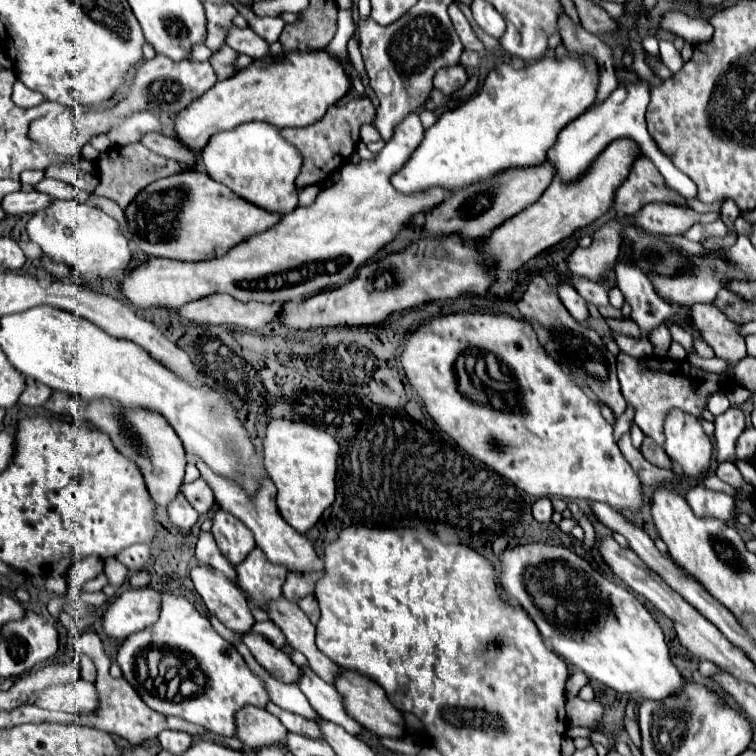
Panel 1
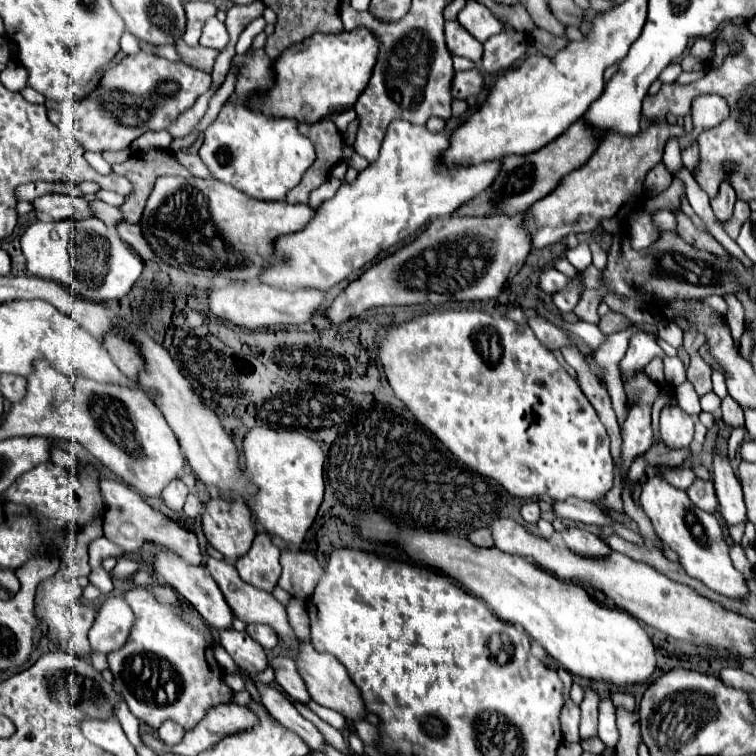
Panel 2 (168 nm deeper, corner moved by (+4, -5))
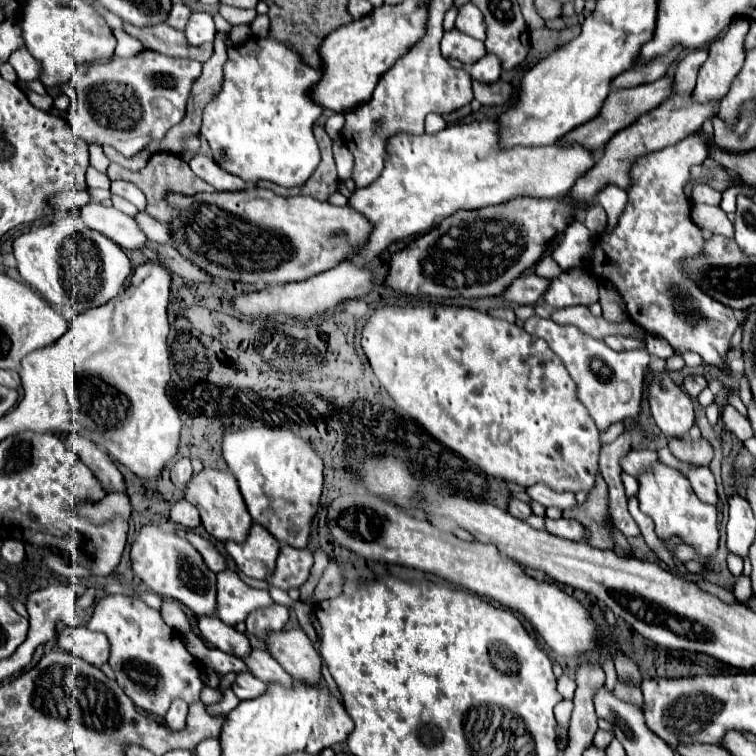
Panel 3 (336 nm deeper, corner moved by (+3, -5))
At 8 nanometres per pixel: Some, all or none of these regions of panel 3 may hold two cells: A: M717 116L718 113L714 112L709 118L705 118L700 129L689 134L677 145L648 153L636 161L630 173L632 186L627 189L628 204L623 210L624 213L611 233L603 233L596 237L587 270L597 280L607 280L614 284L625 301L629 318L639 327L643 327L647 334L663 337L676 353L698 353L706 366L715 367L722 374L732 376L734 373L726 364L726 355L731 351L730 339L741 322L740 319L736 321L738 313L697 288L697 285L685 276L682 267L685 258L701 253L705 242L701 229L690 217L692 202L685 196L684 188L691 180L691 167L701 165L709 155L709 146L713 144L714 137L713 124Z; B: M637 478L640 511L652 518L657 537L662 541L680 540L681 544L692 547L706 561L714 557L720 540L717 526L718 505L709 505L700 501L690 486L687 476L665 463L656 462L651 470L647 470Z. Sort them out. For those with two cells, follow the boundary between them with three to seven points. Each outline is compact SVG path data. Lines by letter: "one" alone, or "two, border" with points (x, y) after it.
A: one
B: one

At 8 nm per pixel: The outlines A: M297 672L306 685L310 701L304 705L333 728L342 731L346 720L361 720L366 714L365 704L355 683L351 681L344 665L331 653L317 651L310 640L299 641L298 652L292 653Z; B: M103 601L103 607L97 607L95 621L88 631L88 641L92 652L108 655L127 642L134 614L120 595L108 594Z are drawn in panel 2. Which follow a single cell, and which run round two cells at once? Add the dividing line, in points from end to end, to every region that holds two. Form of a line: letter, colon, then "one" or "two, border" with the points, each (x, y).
A: two, border (310, 699), (337, 710), (346, 718)
B: one

